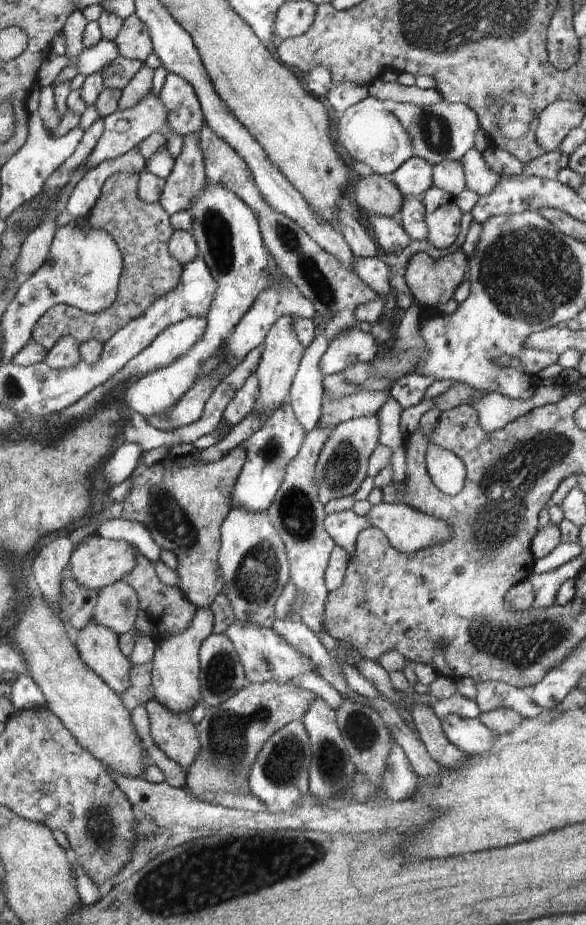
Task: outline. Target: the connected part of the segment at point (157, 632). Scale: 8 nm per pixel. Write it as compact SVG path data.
M135 548L135 553L137 554L137 566L123 578L137 592L139 598L139 610L134 631L149 636L158 644L169 636L182 634L182 631L192 624L197 606L194 606L178 587L160 582L153 562L148 560L139 549Z

